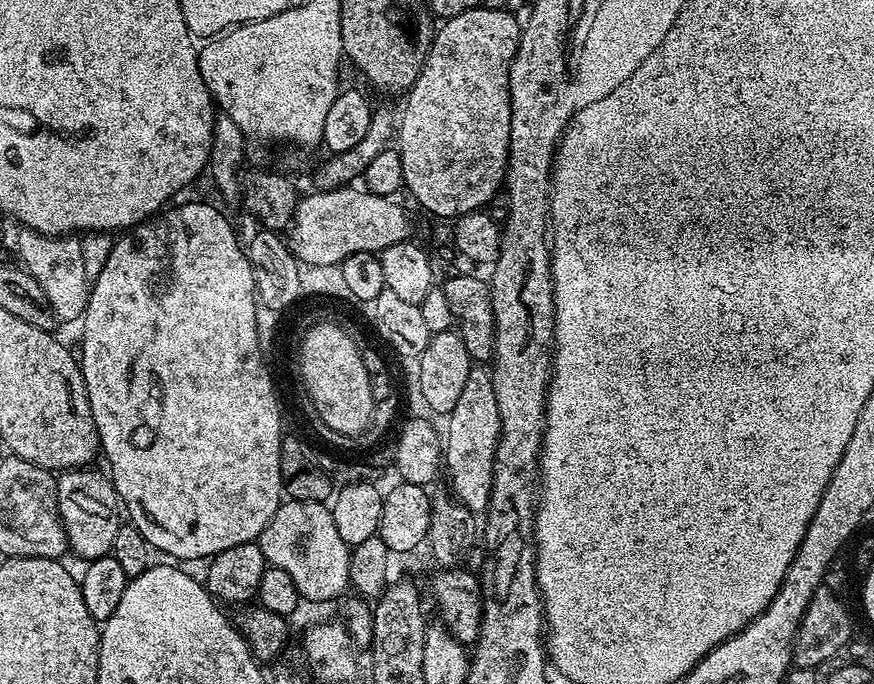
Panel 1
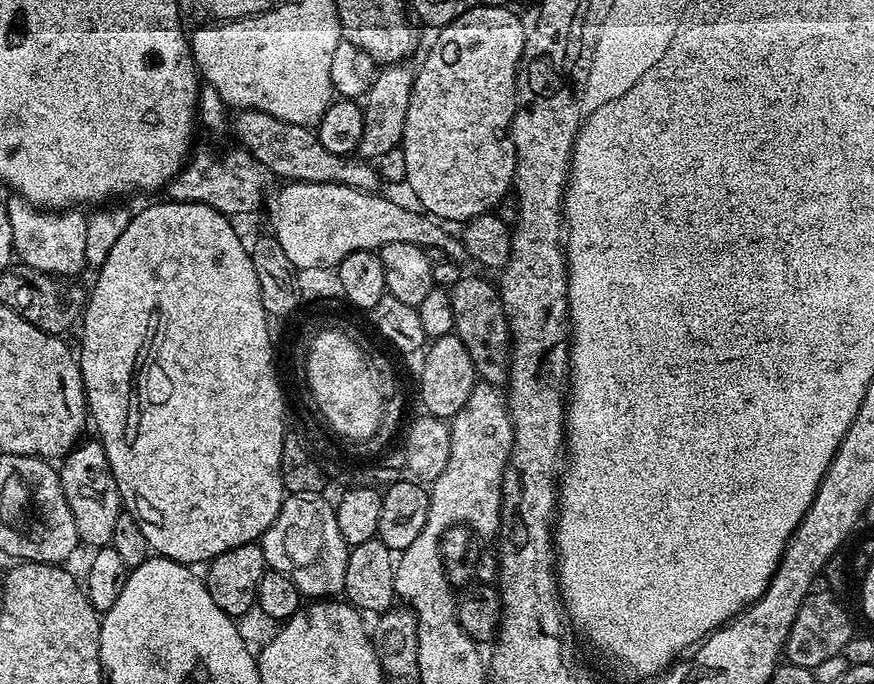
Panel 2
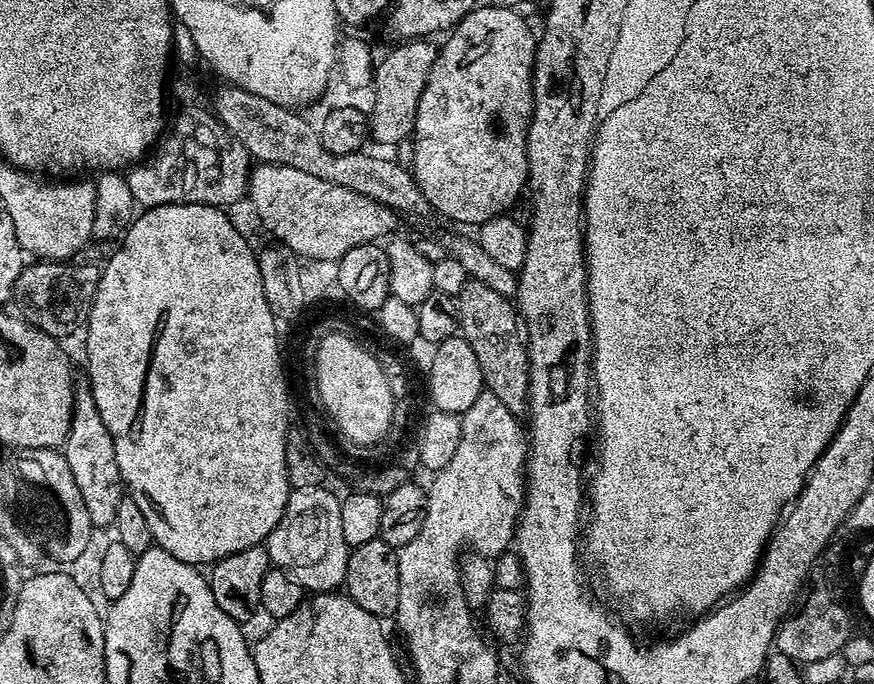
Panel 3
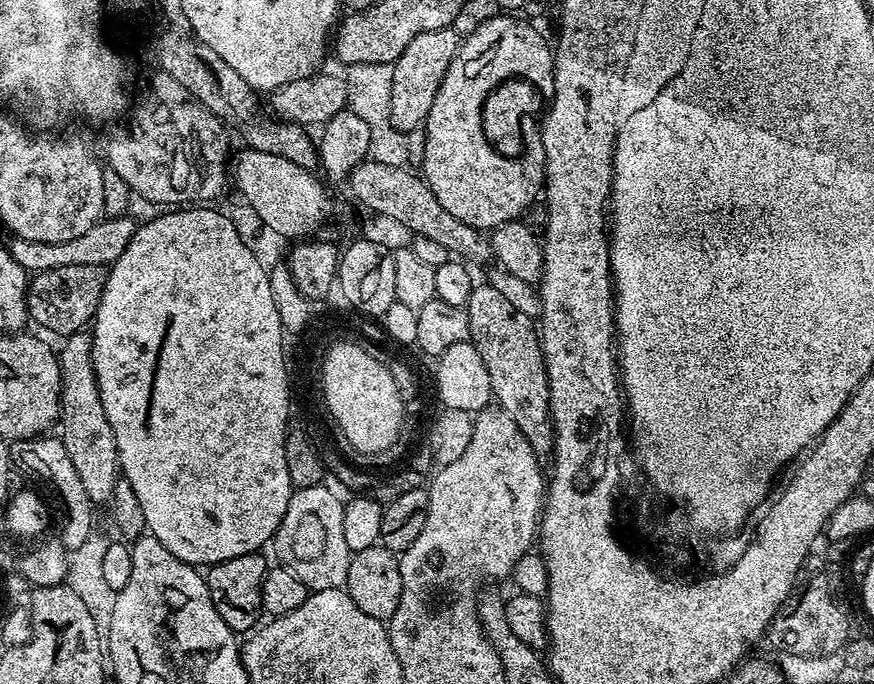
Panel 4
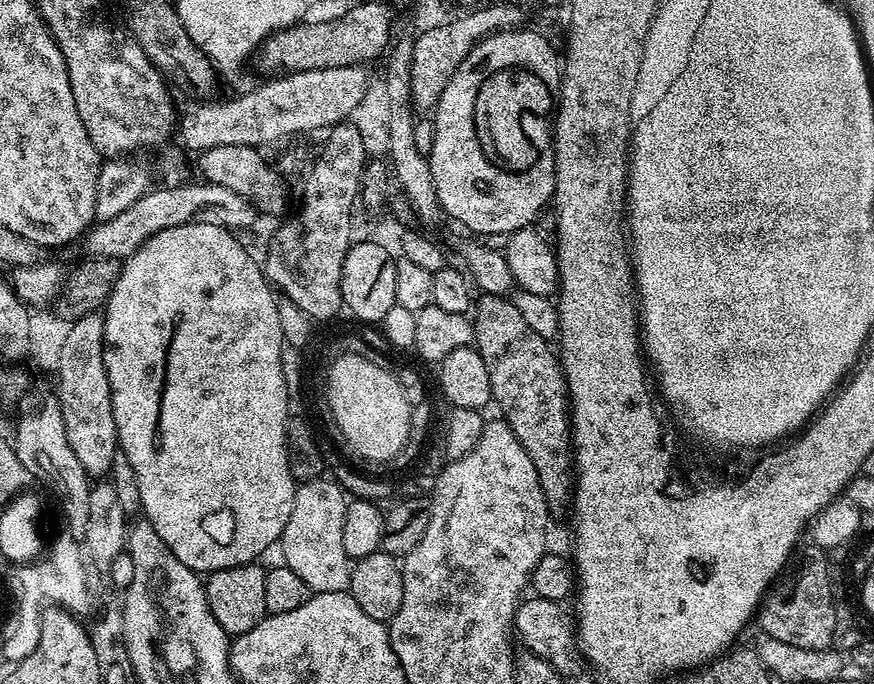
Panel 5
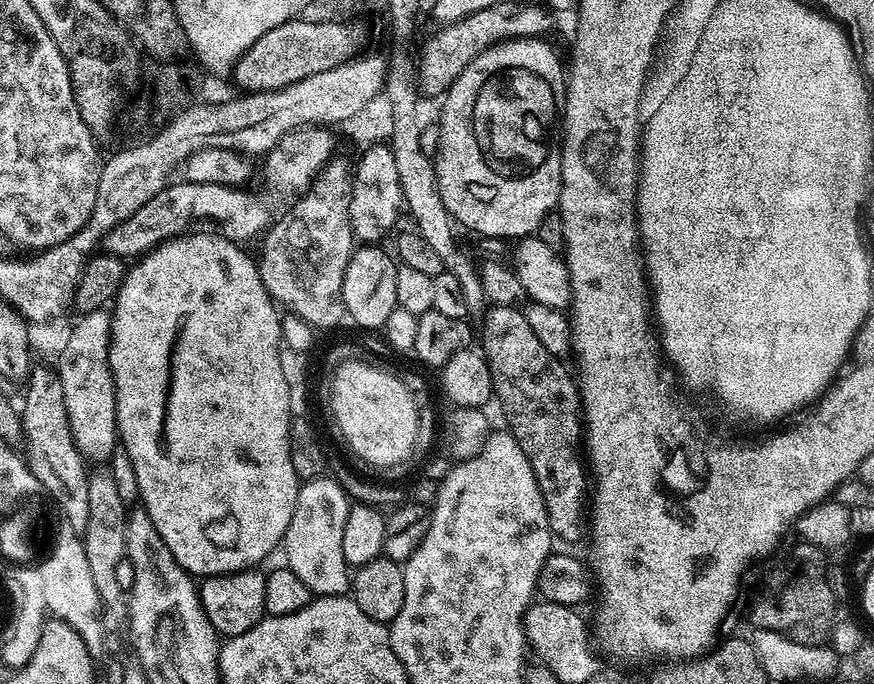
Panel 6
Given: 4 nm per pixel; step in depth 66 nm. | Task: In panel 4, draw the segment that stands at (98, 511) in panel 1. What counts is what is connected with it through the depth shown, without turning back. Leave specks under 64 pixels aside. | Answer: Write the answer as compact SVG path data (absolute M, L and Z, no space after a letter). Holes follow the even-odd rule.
M81 330L67 337L58 348L60 361L60 415L62 417L62 439L66 446L66 454L70 454L70 462L74 462L74 470L78 470L78 478L82 478L82 486L86 486L86 494L93 505L107 505L114 494L116 481L121 479L120 459L114 442L114 430L110 430L110 422L106 422L106 410L102 410L102 398L98 392L98 382L94 374L92 361L92 338L87 331Z

